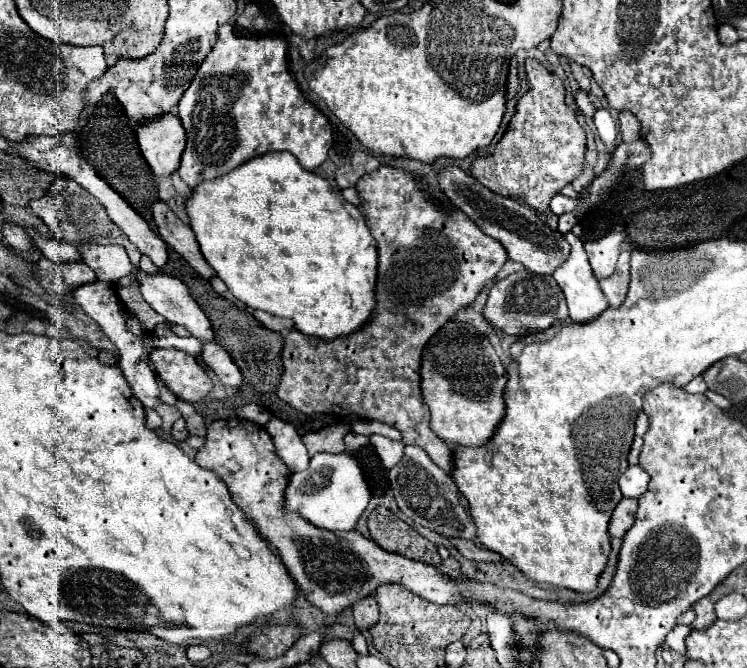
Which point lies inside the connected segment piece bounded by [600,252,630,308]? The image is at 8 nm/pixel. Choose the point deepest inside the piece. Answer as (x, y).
(615, 287)

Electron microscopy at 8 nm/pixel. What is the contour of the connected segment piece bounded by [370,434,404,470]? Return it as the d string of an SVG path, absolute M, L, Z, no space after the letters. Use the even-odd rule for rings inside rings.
M376 434L370 436L370 442L372 442L372 446L376 448L382 464L384 464L388 470L394 468L394 466L402 460L402 456L404 456L404 444L402 444L402 442L392 442L390 438L376 436Z

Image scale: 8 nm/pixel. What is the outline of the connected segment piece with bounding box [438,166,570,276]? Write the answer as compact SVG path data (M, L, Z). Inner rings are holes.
M456 166L444 168L438 174L438 180L444 194L454 202L454 206L460 208L472 222L476 222L476 226L482 232L500 240L508 256L514 262L520 262L530 272L536 272L542 276L552 274L568 258L570 244L564 240L564 236L558 230L552 230L544 220L540 220L540 216L532 208L488 190L486 186L482 186L478 180L474 180L472 176L468 176Z

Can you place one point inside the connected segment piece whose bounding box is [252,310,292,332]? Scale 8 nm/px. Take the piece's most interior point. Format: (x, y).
(274, 323)

